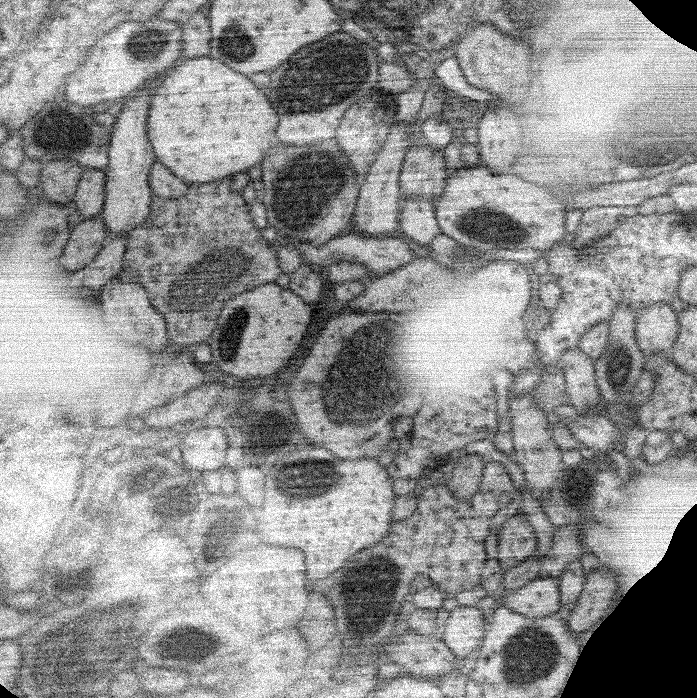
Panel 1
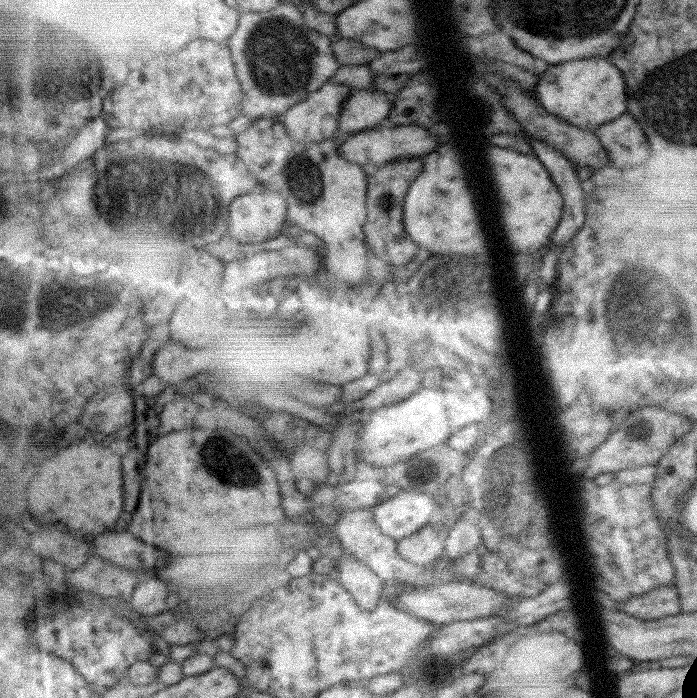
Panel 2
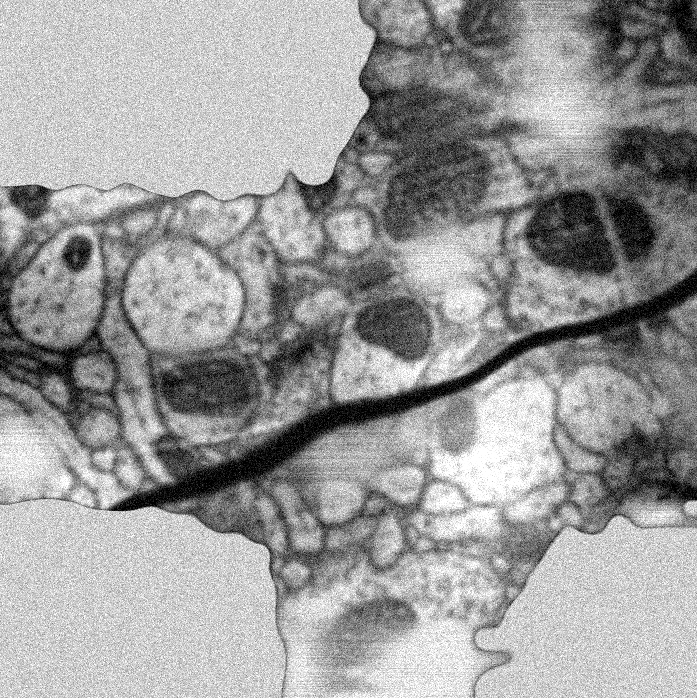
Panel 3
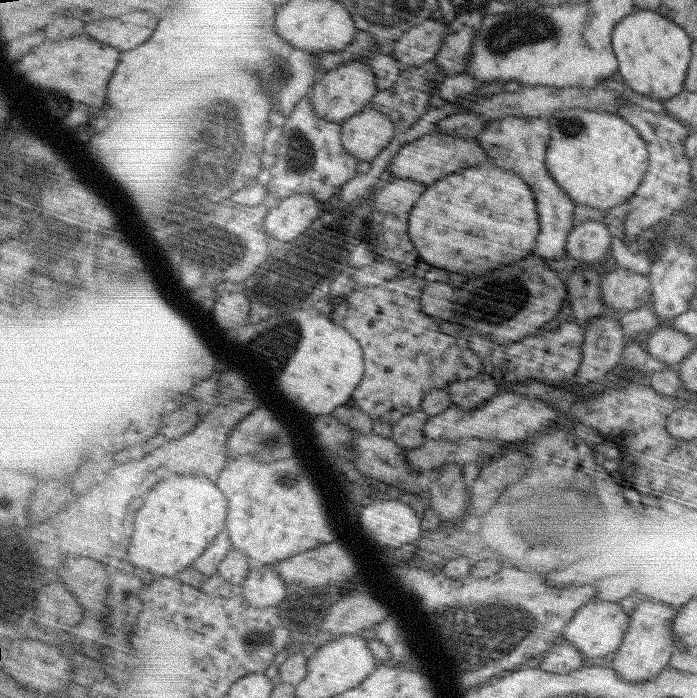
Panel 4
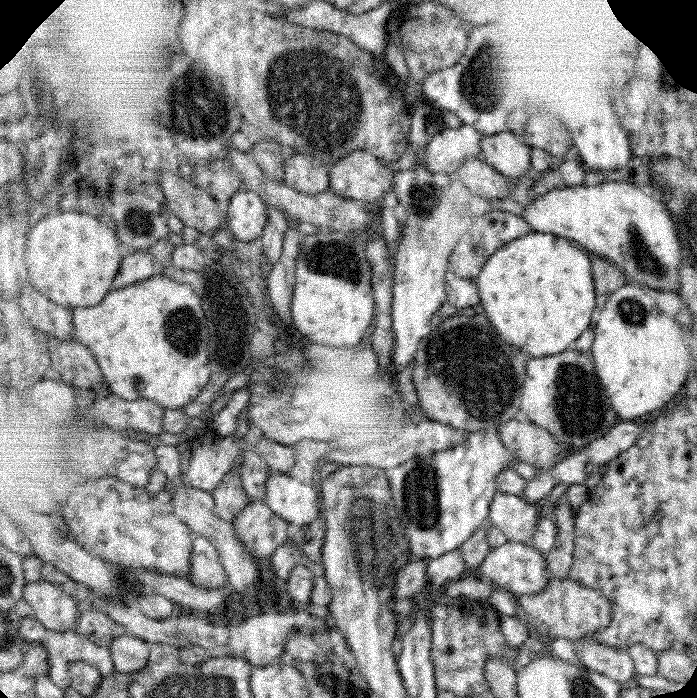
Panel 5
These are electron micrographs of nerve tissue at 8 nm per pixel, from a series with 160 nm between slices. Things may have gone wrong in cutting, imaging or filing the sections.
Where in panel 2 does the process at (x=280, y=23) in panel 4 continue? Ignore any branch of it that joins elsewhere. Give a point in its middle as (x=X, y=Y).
(x=390, y=22)

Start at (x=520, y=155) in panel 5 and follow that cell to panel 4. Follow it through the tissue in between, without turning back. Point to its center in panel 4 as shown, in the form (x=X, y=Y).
(x=368, y=134)

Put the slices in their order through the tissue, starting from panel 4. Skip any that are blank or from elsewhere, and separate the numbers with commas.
4, 3, 2, 5, 1

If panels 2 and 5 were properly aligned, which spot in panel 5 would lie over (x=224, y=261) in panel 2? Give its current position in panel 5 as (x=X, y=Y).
(x=332, y=198)

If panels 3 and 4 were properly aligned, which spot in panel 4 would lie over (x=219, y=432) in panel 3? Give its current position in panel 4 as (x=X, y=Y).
(x=488, y=339)

